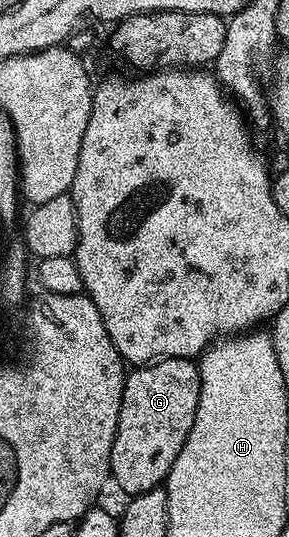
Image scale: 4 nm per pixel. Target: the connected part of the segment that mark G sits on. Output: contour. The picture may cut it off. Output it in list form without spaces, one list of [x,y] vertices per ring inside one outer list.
[[[161,358],[158,362],[132,369],[124,377],[121,412],[111,449],[110,477],[127,493],[127,496],[144,494],[150,490],[156,490],[166,483],[169,472],[173,468],[173,460],[177,460],[177,456],[189,436],[189,428],[193,428],[198,403],[199,367],[192,359]]]

